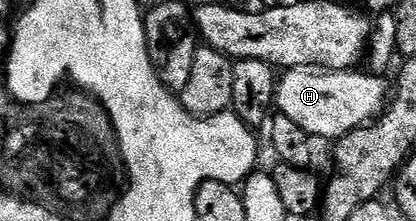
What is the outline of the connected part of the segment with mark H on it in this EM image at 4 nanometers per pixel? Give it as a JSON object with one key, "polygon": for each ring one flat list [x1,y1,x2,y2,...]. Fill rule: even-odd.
{"polygon":[[314,65,287,68,279,76,276,85,274,103,279,114,298,121,298,125,302,125,302,129,306,129,306,133,317,140,335,141,373,122,389,102,390,83,379,74,363,75,356,70,328,71]]}

